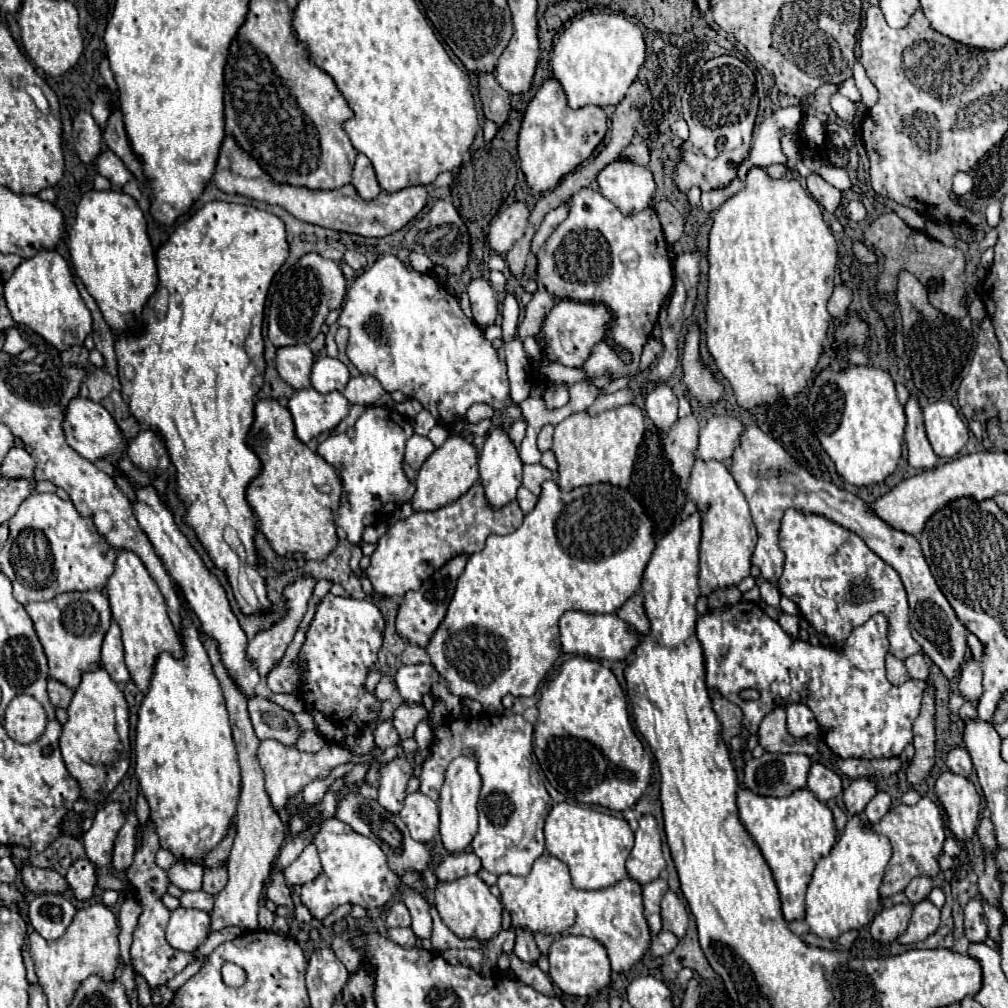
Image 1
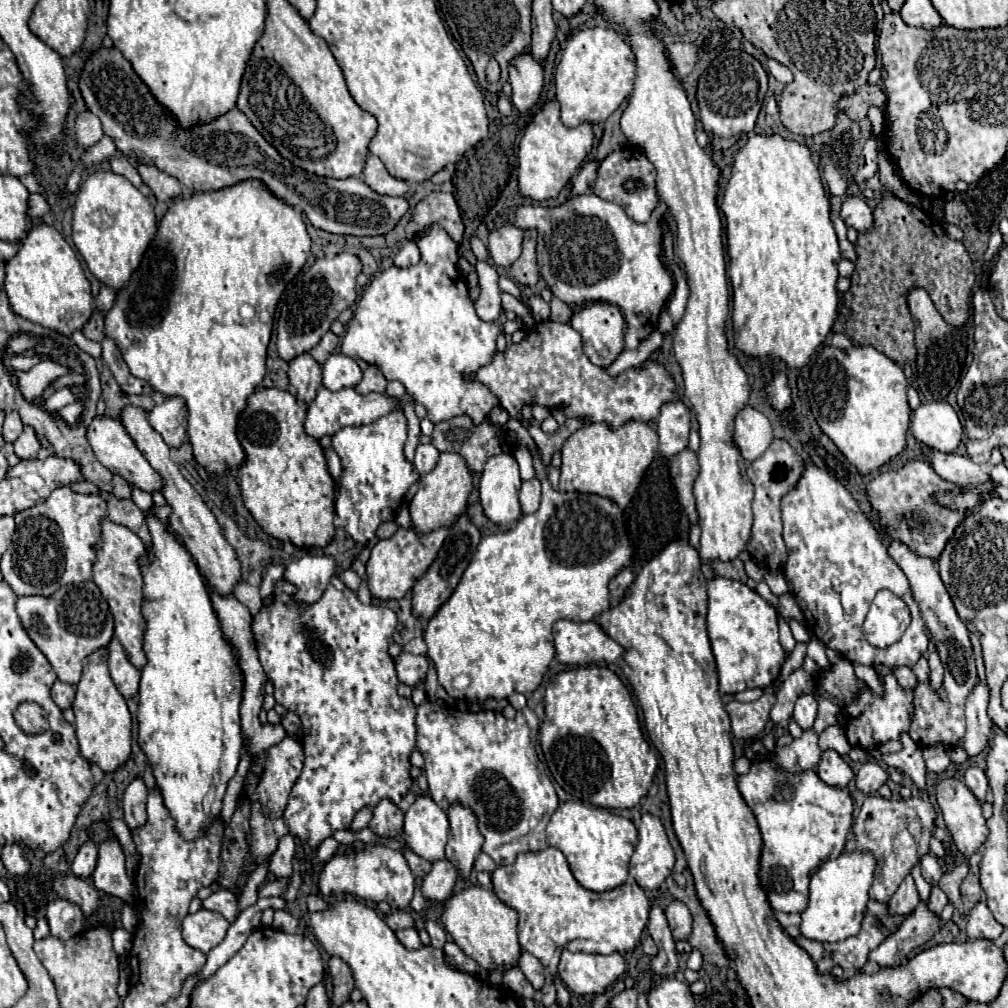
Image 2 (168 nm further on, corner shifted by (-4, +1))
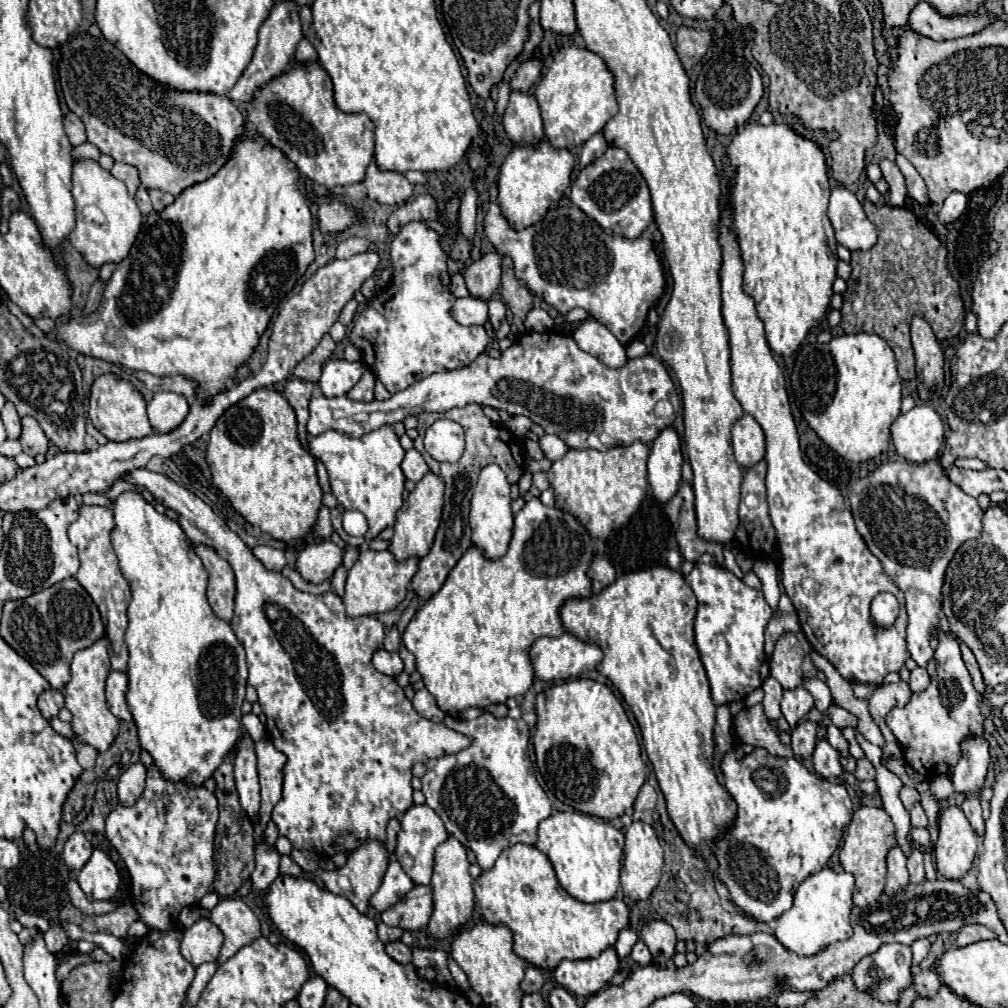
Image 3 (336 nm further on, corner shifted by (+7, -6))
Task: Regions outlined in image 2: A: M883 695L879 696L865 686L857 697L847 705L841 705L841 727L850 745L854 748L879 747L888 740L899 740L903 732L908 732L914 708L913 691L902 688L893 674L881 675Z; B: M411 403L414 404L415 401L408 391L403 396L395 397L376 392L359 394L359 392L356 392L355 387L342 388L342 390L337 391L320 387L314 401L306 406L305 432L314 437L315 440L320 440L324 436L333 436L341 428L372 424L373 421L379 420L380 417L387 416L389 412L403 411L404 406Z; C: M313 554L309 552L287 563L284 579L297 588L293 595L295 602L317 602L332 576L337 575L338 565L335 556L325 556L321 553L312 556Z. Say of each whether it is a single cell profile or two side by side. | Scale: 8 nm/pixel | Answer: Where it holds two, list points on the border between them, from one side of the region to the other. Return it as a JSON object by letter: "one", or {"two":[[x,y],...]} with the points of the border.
{"A":"one","B":"one","C":"one"}

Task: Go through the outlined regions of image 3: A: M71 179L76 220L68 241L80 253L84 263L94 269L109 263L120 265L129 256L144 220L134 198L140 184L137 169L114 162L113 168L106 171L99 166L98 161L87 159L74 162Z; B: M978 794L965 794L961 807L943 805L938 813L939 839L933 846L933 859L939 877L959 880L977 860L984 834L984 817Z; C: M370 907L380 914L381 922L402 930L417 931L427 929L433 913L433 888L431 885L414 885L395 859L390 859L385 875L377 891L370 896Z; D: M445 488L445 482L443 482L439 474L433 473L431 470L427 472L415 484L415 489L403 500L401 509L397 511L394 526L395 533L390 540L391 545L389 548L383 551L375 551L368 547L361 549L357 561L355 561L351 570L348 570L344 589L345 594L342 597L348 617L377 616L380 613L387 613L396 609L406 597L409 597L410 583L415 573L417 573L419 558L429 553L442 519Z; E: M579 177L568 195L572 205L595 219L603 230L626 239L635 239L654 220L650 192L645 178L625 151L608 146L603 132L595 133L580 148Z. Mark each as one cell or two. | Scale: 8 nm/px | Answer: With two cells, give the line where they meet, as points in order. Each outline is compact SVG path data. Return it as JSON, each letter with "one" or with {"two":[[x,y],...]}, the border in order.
{"A":{"two":[[110,171],[114,177],[124,184],[125,190],[133,197]]},"B":{"two":[[961,807],[962,813],[970,826],[981,836]]},"C":{"two":[[414,885],[401,900],[381,913]]},"D":{"two":[[389,548],[390,552],[398,560],[404,560],[408,556],[416,556],[418,558]]},"E":{"two":[[608,146],[595,161],[581,170]]}}

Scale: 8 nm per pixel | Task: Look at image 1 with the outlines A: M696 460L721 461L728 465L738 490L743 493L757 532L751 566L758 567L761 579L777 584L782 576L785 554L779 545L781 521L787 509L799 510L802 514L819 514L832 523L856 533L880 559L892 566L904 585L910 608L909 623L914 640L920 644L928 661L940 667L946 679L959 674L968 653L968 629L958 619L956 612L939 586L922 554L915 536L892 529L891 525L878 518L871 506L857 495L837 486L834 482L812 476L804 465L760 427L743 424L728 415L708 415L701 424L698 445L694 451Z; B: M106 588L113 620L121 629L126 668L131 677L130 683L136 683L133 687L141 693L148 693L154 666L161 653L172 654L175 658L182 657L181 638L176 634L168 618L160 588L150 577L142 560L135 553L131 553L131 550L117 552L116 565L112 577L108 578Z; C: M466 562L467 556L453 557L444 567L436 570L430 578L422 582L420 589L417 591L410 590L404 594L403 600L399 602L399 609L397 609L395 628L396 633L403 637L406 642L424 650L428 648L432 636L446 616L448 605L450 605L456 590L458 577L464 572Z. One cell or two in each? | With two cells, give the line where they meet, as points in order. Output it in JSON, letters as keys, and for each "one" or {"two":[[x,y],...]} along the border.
{"A":{"two":[[744,424],[742,434],[738,438],[738,442],[727,464]]},"B":"one","C":"one"}

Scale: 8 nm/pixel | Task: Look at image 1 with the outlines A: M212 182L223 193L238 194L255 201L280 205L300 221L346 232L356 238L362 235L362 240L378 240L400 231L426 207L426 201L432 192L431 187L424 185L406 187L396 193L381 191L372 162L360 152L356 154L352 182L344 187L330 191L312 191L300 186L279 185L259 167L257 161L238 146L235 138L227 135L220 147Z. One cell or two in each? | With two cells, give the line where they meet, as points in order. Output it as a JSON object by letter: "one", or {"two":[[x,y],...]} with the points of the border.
{"A":{"two":[[351,183],[353,188],[362,197],[367,199],[372,198],[381,191]]}}

